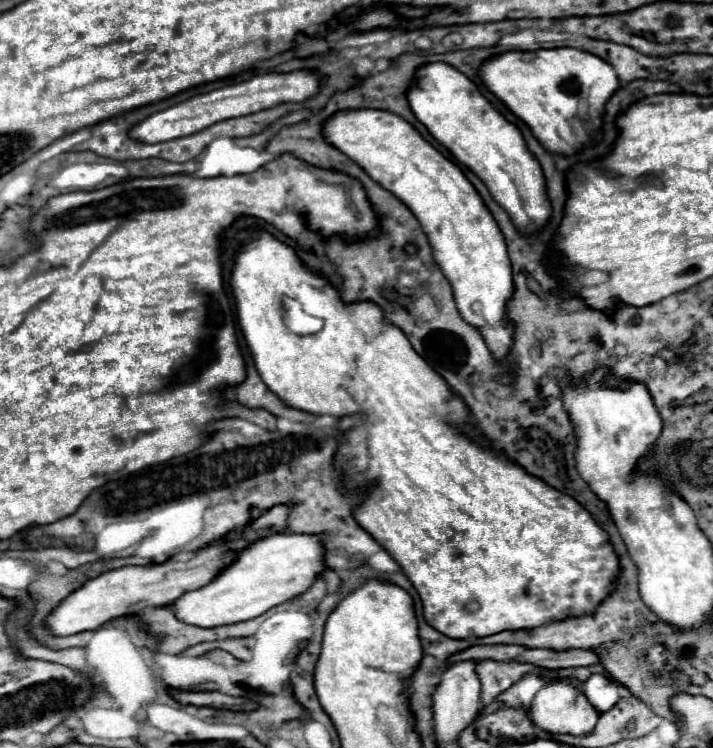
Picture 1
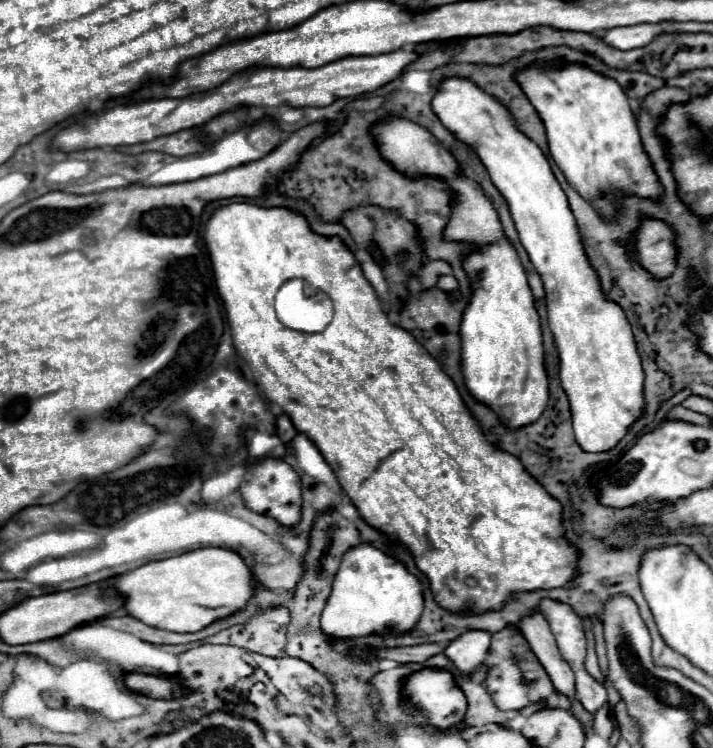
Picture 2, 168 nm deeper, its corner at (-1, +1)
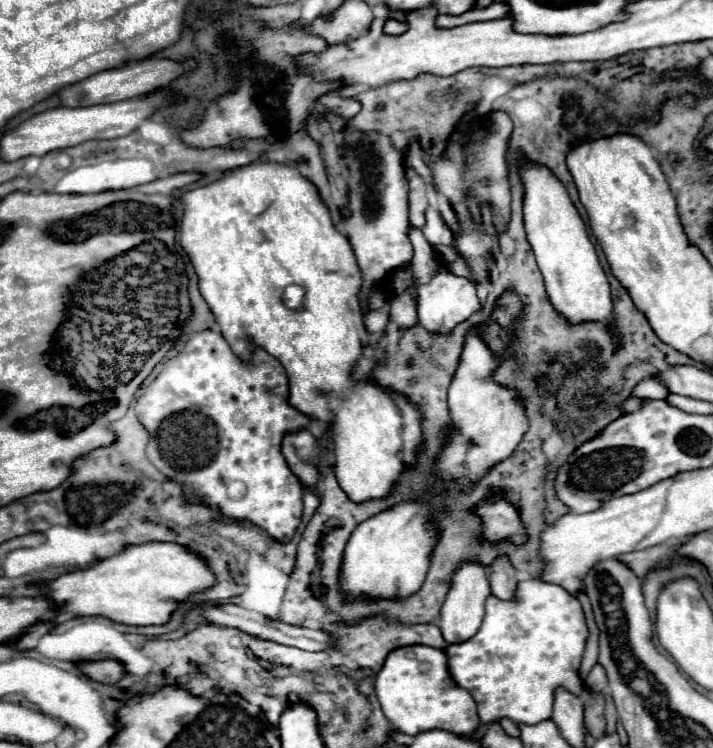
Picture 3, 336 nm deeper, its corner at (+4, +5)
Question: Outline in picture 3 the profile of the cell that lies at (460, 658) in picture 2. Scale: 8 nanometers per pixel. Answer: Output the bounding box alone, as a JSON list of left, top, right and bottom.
[442,561,490,643]

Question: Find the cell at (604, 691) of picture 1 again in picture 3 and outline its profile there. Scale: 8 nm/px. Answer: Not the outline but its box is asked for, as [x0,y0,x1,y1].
[446,579,588,725]

